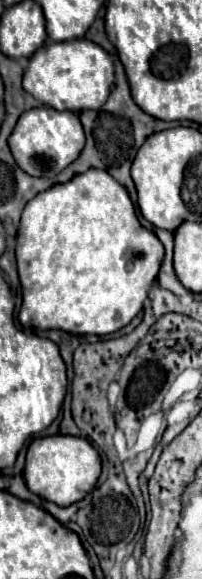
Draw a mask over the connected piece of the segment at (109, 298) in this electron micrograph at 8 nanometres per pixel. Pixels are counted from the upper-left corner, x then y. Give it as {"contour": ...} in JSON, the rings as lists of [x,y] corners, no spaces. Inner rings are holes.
{"contour":[[[107,171],[79,173],[69,183],[39,193],[23,209],[17,231],[17,267],[23,287],[19,323],[25,329],[61,329],[75,335],[115,333],[143,309],[161,261],[163,245],[139,223],[127,189]]]}

